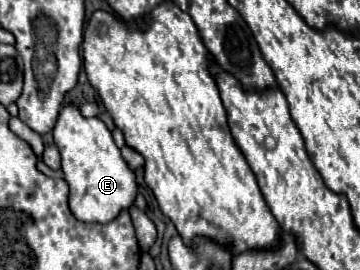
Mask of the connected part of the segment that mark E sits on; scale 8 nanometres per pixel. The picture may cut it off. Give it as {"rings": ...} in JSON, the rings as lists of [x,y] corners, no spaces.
{"rings":[[[65,104],[53,128],[53,138],[61,152],[65,180],[71,188],[69,208],[77,220],[105,224],[117,218],[121,210],[127,210],[135,202],[135,174],[123,160],[121,150],[115,146],[113,136],[103,120],[85,118],[79,108]]]}

